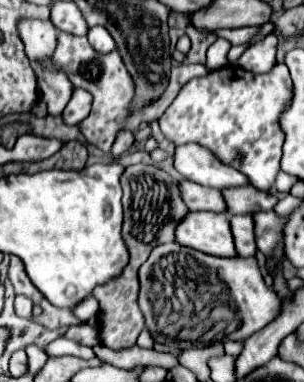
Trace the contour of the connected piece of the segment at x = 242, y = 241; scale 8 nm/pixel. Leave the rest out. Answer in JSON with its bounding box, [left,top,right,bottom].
[231,214,257,258]

